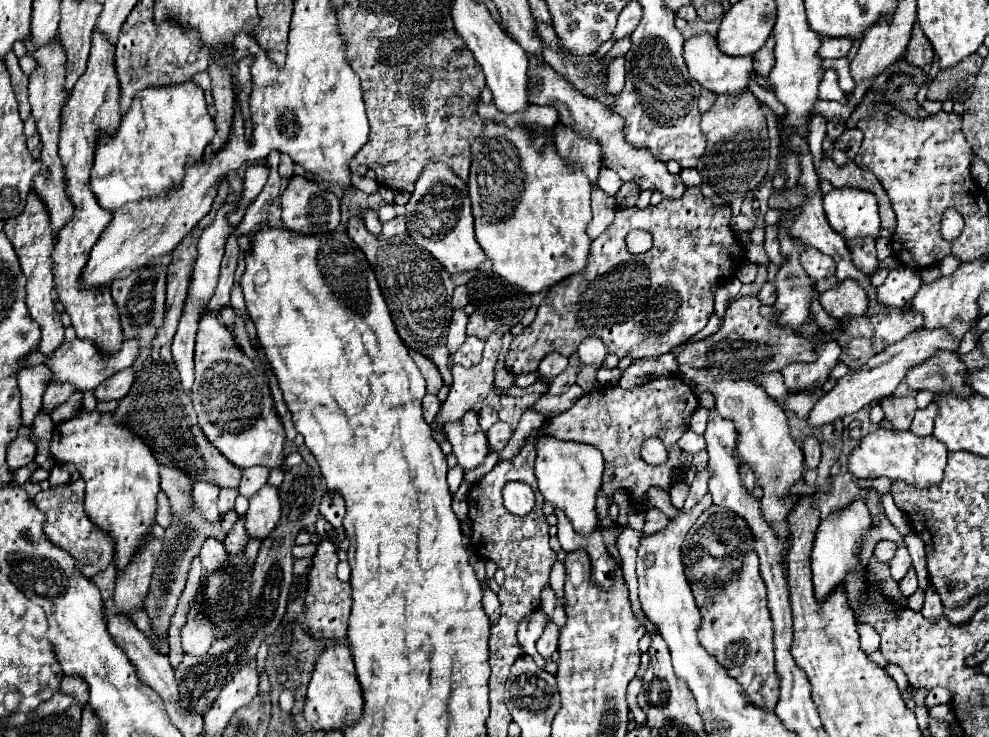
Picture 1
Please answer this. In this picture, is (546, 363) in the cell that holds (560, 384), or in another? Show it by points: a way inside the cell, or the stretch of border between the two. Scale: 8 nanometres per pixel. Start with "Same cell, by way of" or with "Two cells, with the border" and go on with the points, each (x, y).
Two cells, with the border (549, 382), (553, 381), (557, 376), (559, 376), (559, 374), (562, 374), (568, 368), (568, 365)

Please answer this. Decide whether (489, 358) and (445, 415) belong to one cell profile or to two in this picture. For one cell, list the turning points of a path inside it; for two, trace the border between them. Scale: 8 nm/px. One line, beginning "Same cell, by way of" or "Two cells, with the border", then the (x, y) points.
Same cell, by way of (473, 389)

